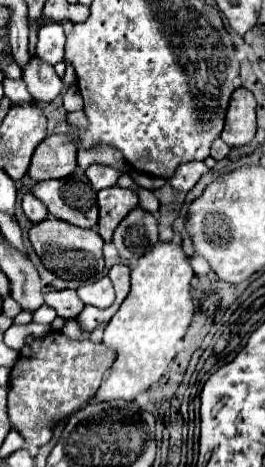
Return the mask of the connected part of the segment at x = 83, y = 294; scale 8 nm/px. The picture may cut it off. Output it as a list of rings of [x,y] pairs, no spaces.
[[[105,275],[97,281],[91,281],[83,287],[77,289],[77,295],[83,303],[89,303],[89,305],[95,305],[99,309],[105,309],[109,305],[113,305],[115,301],[115,291],[113,291],[113,285],[111,285],[111,279]]]

